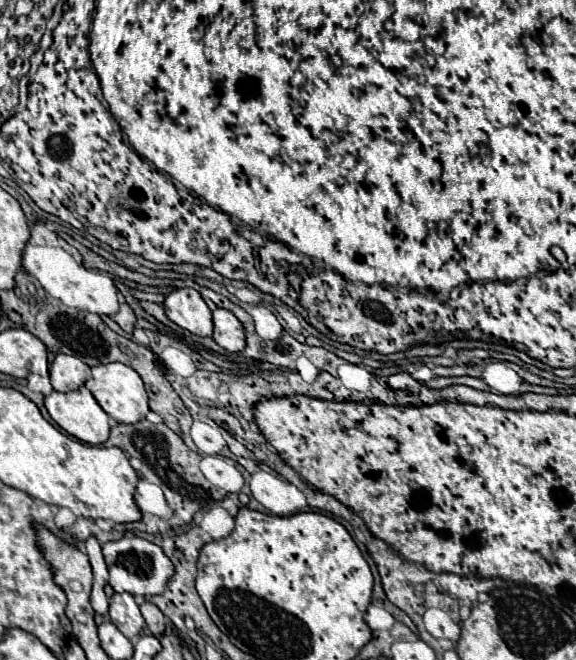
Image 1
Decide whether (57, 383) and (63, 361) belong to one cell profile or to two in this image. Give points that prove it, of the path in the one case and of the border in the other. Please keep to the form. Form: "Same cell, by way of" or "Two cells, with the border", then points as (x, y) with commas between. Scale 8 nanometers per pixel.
Same cell, by way of (57, 377)

